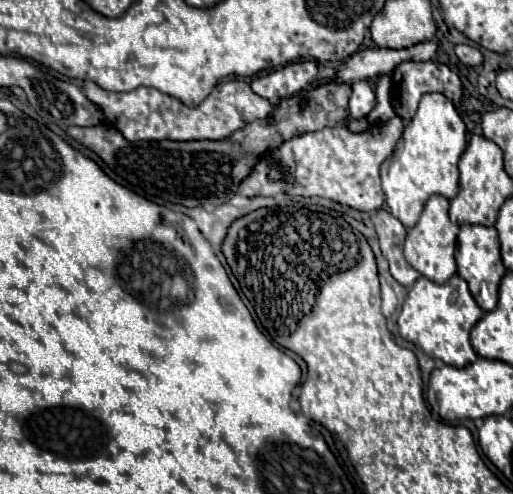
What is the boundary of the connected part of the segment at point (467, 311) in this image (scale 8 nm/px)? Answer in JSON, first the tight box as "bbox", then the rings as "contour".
{"bbox":[397,274,483,368],"contour":[[[455,274],[445,284],[435,284],[421,276],[411,286],[405,298],[405,304],[397,318],[397,326],[399,326],[399,334],[405,340],[419,346],[431,358],[439,358],[449,366],[463,368],[477,360],[477,354],[469,342],[469,332],[481,316],[483,316],[483,310],[473,300],[467,288],[467,282],[461,276]]]}

